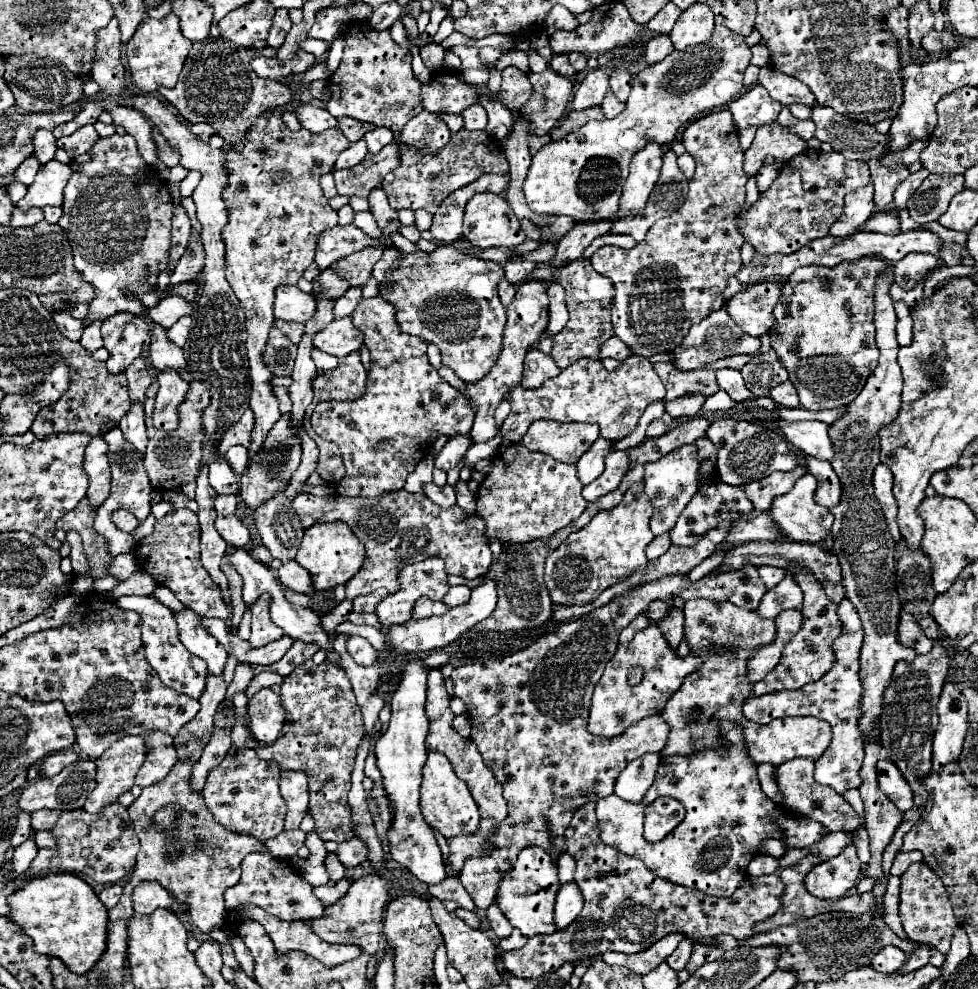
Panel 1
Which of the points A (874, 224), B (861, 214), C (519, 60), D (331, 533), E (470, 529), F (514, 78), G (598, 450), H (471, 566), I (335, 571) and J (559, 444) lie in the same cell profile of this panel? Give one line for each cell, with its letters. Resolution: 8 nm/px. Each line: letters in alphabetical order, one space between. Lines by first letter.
A
B
C
D I
E H
F
G
J

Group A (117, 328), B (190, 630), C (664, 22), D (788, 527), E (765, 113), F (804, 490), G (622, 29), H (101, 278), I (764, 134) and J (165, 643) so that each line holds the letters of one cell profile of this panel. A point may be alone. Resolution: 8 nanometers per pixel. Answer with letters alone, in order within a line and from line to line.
A
B
C
D F
E
G
H
I
J

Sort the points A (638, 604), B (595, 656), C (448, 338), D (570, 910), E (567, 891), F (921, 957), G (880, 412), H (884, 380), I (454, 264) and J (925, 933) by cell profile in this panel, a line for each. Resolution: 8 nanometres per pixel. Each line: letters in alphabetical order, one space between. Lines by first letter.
A B
C I
D E
F
G H
J

